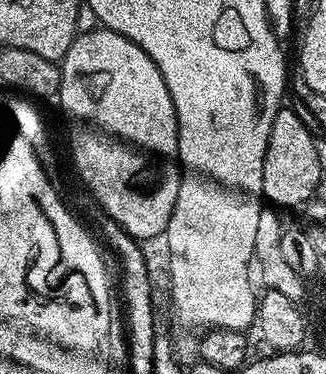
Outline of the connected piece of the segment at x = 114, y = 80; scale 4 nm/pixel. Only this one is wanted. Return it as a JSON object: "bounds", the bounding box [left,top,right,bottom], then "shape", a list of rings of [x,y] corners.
{"bounds":[56,26,182,242],"shape":[[[101,26],[85,32],[74,37],[68,54],[60,62],[62,81],[56,100],[62,103],[65,119],[74,119],[76,166],[82,168],[84,174],[81,183],[128,235],[146,242],[165,233],[182,181],[178,163],[178,119],[172,94],[168,94],[168,86],[164,86],[156,62],[152,62],[136,42]]]}

